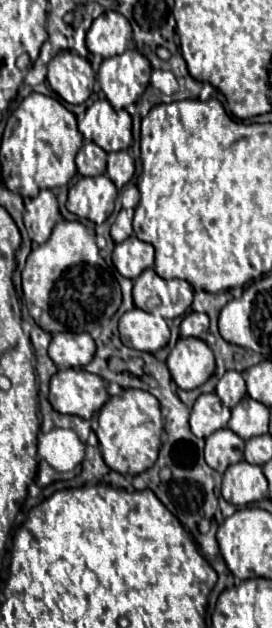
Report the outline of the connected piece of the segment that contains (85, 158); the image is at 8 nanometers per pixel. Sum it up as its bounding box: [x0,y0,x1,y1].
[76,142,106,176]

